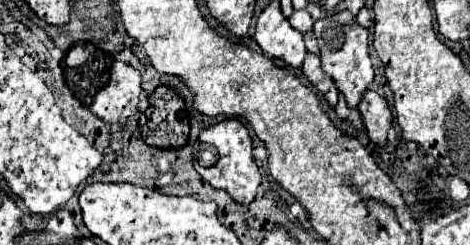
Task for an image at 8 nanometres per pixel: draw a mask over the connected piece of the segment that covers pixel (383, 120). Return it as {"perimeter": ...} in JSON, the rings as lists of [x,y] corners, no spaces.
{"perimeter":[[[368,90],[366,96],[362,98],[362,104],[358,106],[368,138],[376,144],[376,146],[386,146],[388,142],[388,130],[392,126],[392,114],[388,110],[386,100],[376,94],[374,90]]]}

